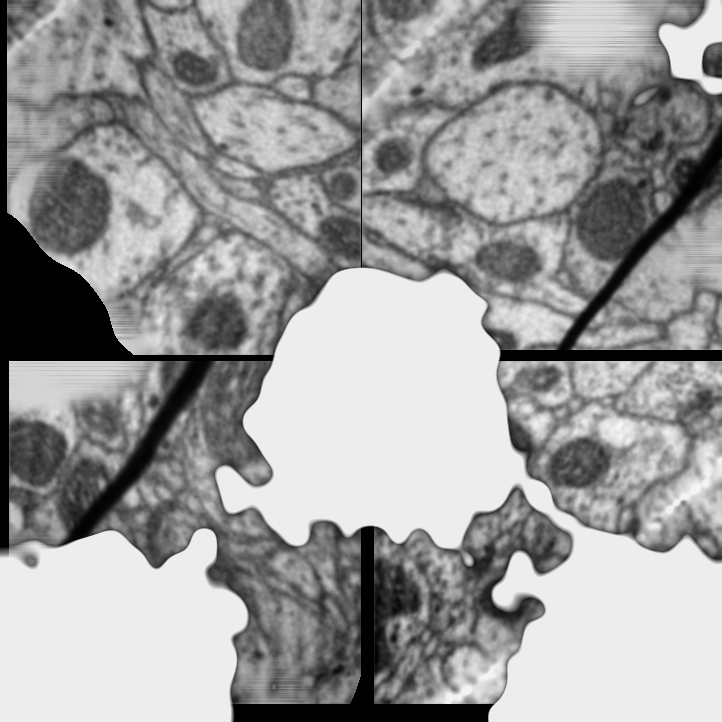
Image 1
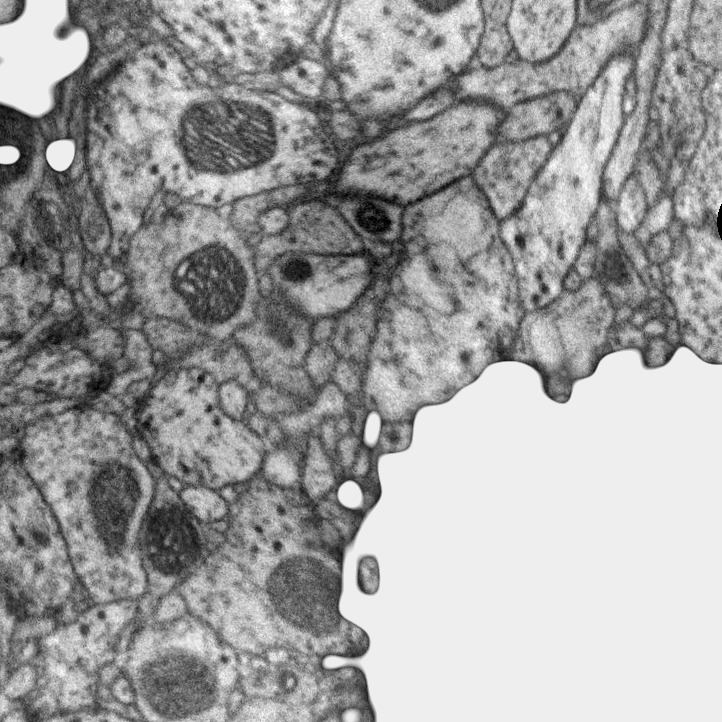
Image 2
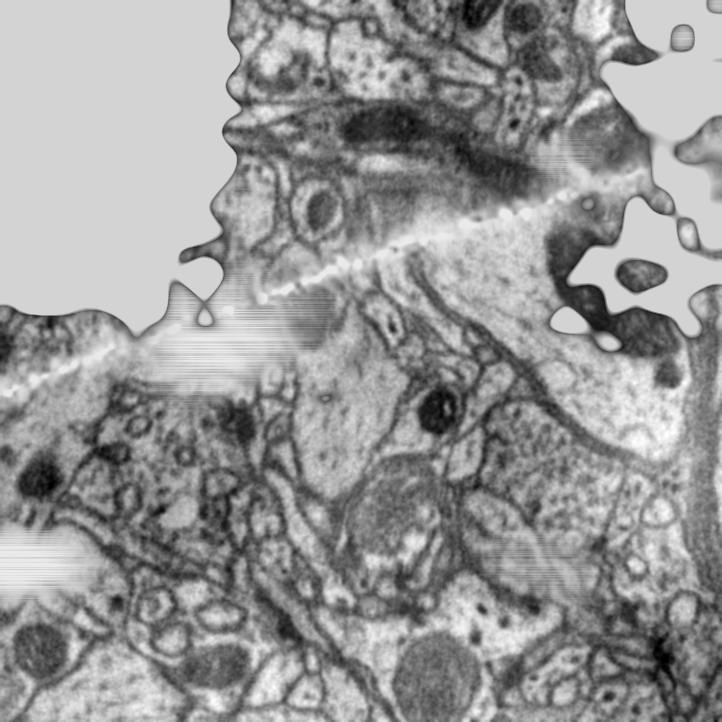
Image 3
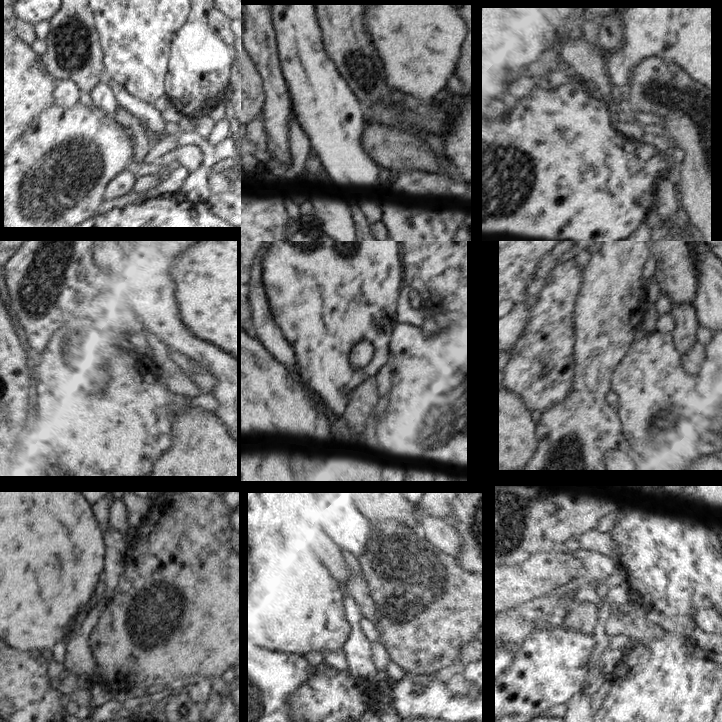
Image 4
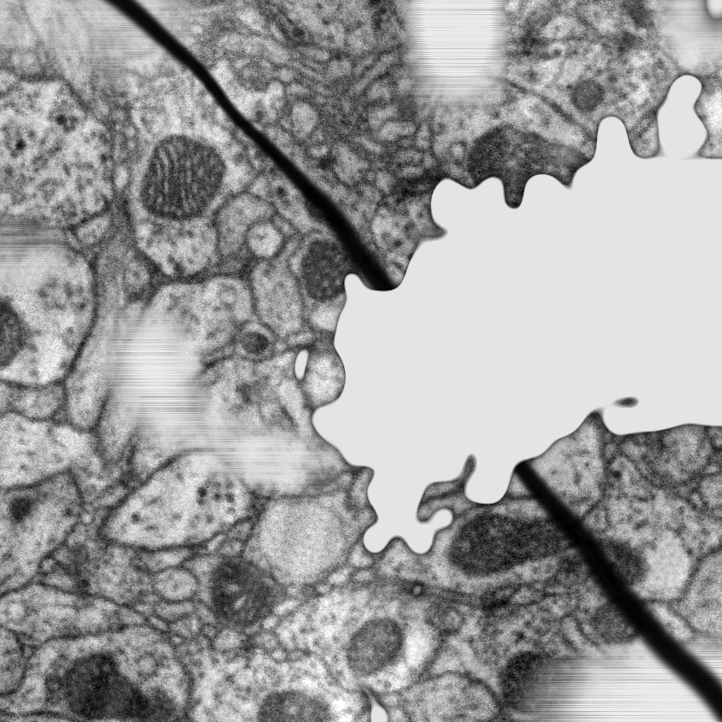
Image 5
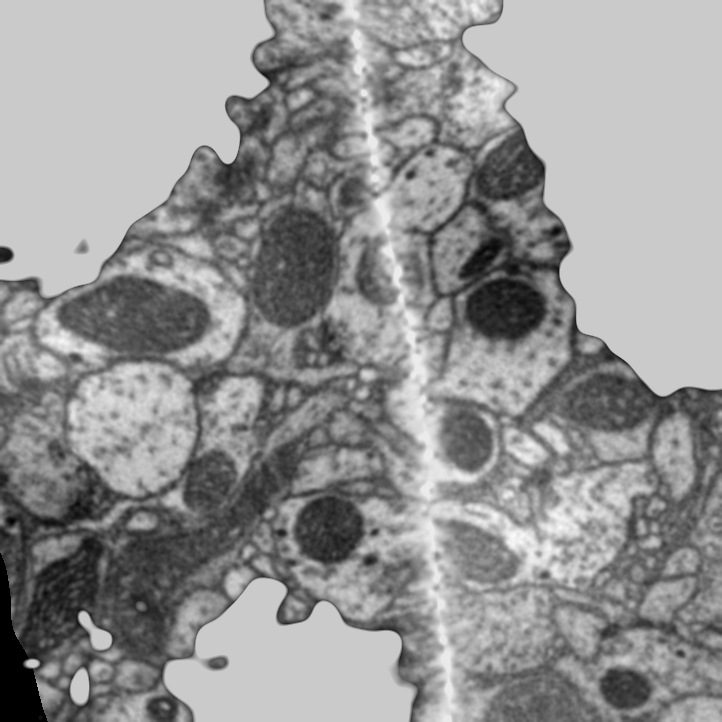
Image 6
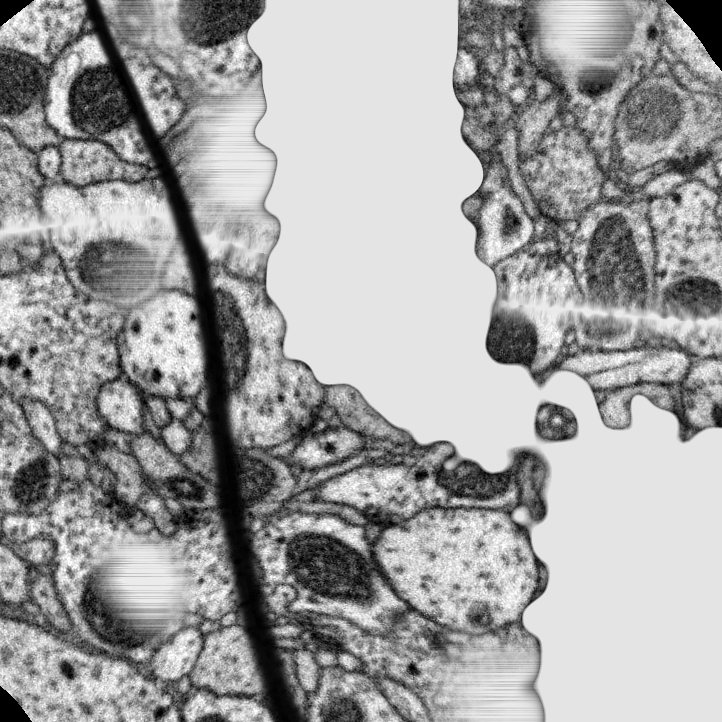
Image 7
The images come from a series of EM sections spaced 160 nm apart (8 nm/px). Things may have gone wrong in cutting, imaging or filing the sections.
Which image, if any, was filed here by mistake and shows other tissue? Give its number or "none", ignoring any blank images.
3

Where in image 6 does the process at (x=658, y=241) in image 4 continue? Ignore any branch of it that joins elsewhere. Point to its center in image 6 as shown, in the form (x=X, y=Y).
(x=296, y=270)

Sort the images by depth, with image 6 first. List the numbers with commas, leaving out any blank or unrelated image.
6, 7, 1, 5, 2, 4

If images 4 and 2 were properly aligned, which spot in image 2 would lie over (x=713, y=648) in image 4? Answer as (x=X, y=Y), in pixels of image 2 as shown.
(x=43, y=429)

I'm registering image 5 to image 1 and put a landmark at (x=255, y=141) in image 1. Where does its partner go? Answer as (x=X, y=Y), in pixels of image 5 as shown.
(x=182, y=311)

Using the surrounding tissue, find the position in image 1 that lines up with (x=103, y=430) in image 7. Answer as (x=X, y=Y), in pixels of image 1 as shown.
(x=470, y=647)

